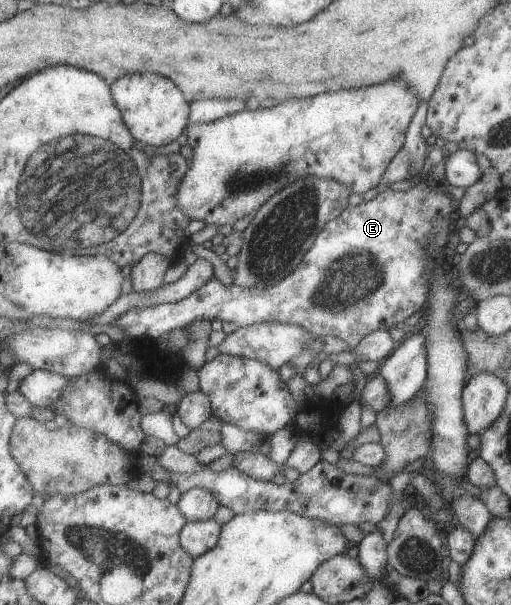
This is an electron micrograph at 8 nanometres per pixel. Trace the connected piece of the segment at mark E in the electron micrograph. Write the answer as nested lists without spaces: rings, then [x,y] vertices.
[[[430,181],[427,184],[417,183],[406,191],[393,191],[388,188],[377,193],[375,198],[369,201],[355,206],[347,205],[339,214],[339,218],[325,225],[298,268],[277,285],[247,288],[236,282],[223,285],[223,282],[211,279],[189,298],[144,309],[132,308],[110,325],[117,326],[131,339],[148,341],[158,339],[175,329],[184,329],[199,319],[209,319],[215,324],[231,321],[239,328],[275,321],[304,326],[304,329],[310,330],[316,337],[337,336],[353,350],[366,334],[377,329],[387,331],[390,327],[396,327],[413,312],[425,306],[428,286],[424,279],[424,265],[428,262],[428,255],[437,257],[438,254],[444,254],[443,250],[449,242],[449,233],[453,233],[456,208],[456,202],[447,194],[437,192],[435,187],[436,183]]]

